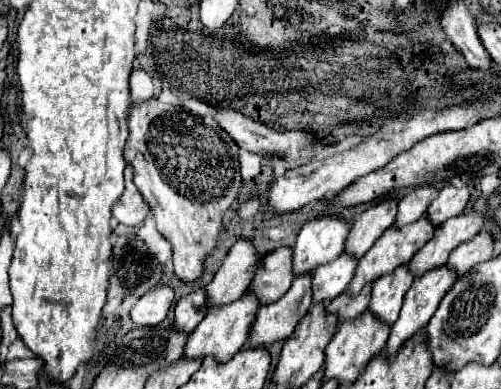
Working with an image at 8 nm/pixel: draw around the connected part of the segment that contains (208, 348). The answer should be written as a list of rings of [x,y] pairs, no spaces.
[[[244,293],[238,301],[232,305],[224,305],[220,309],[212,309],[206,313],[206,317],[200,321],[200,325],[188,335],[188,341],[184,345],[184,359],[198,359],[198,357],[214,357],[218,363],[226,363],[238,353],[246,341],[248,341],[248,329],[256,317],[258,301],[252,293]]]

